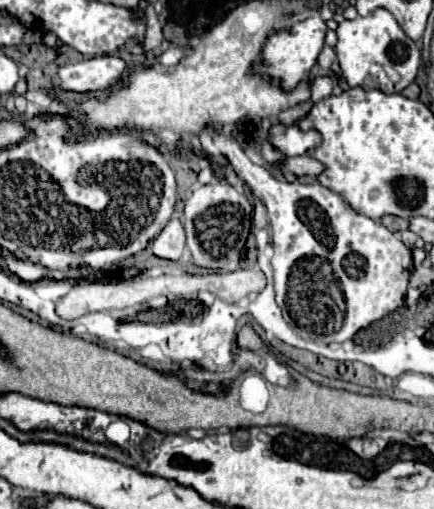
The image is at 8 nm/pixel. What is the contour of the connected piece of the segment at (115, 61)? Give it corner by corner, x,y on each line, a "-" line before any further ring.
95,56
91,60
59,66
55,78
63,90
97,92
119,84
125,72
127,72
127,64
121,58

